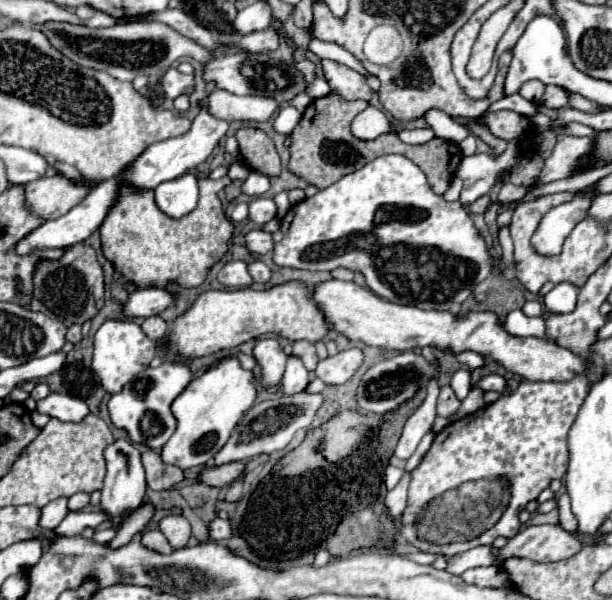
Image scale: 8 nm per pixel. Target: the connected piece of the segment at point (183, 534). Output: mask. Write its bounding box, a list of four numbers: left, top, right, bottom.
[160,515,190,549]

